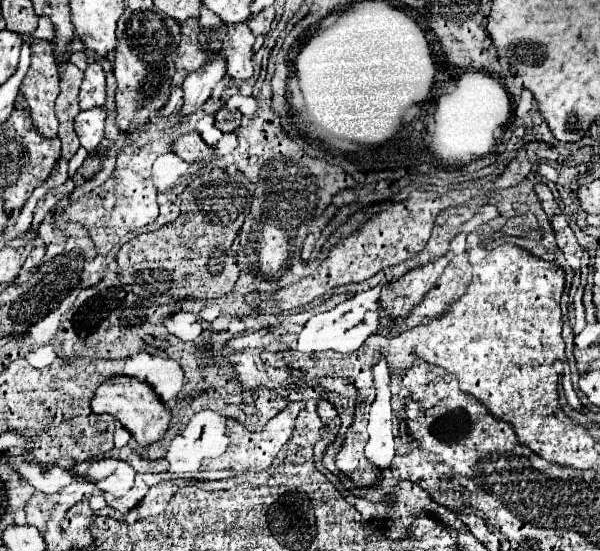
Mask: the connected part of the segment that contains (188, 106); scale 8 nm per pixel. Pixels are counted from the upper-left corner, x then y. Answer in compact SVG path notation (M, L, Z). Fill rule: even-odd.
M224 54L212 58L200 70L188 74L182 84L184 96L182 96L182 106L180 106L180 118L186 118L188 114L196 112L210 98L212 88L224 78L224 74L226 74Z

